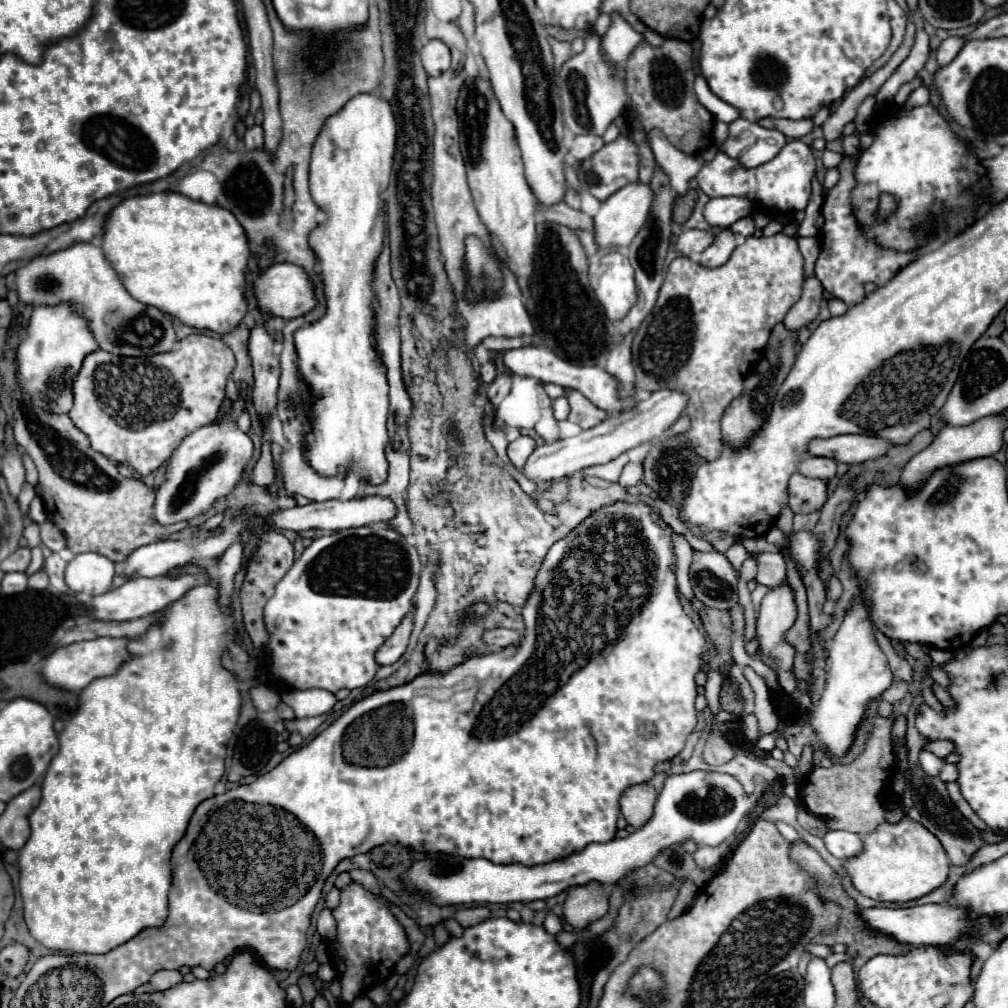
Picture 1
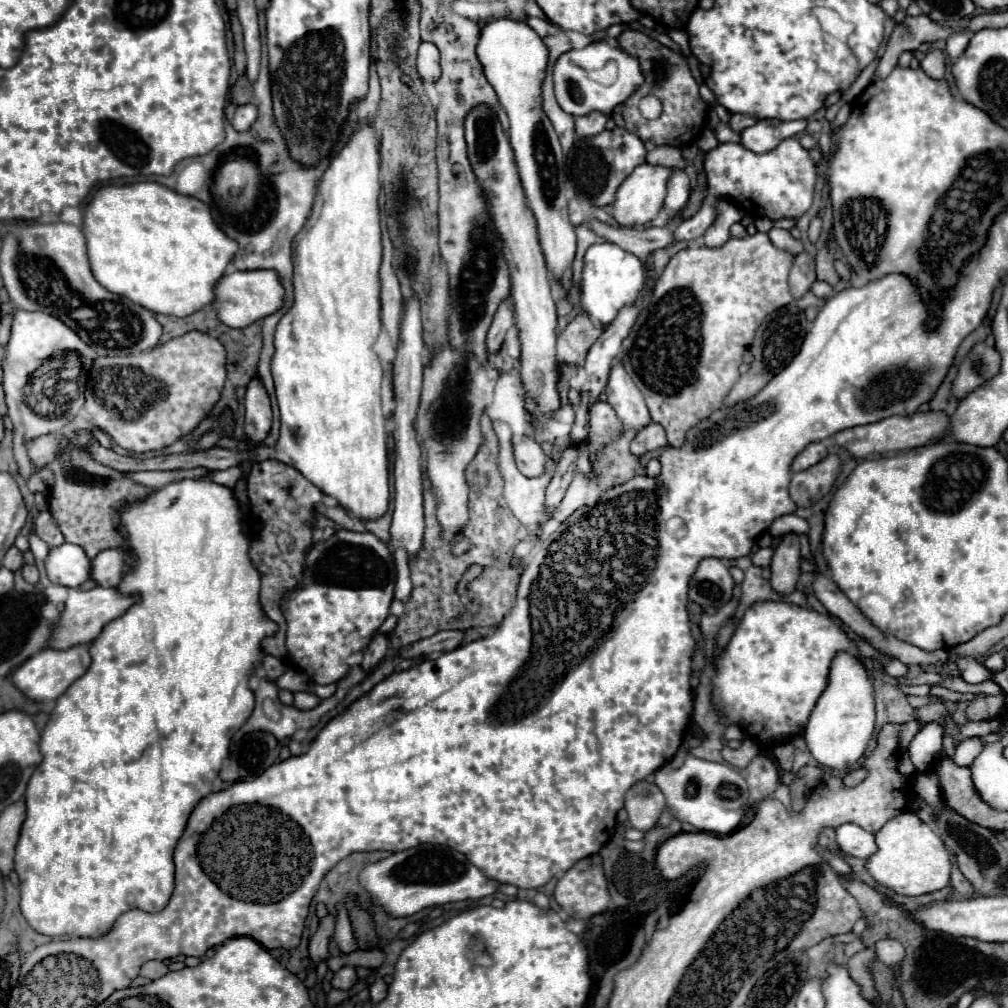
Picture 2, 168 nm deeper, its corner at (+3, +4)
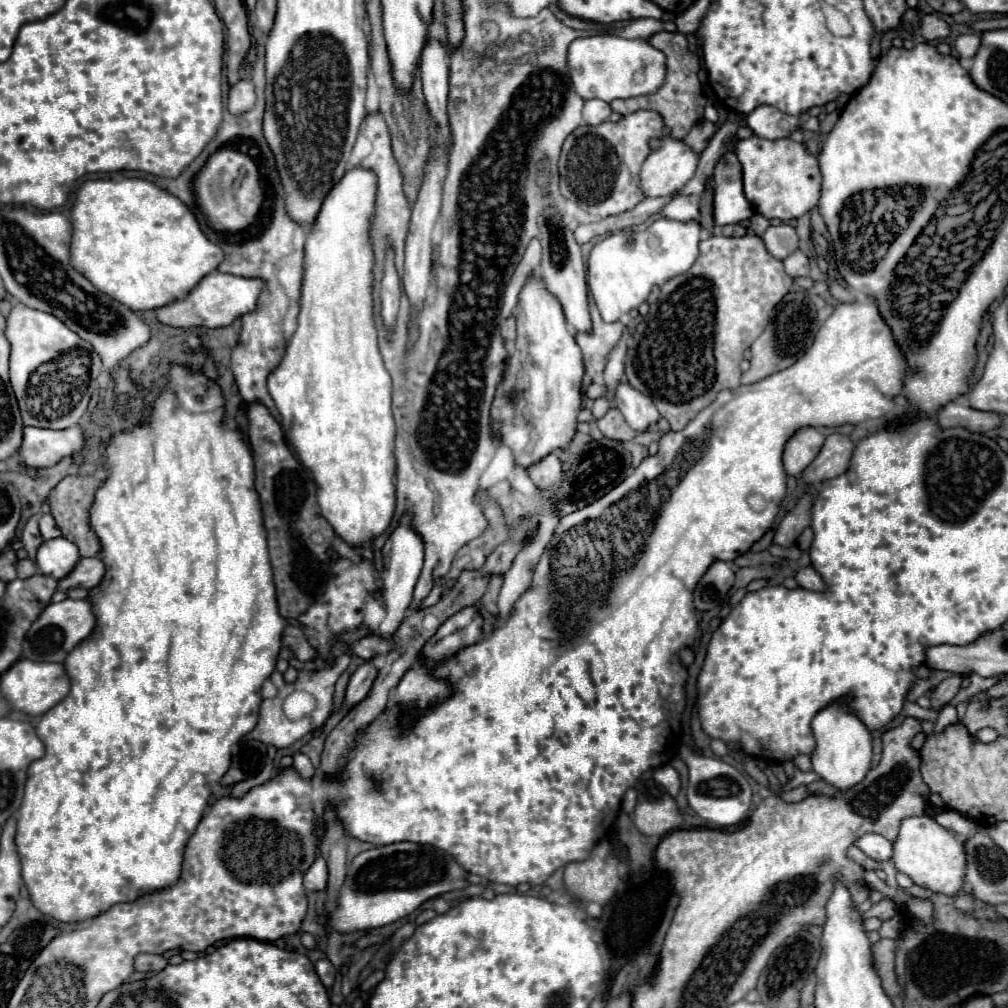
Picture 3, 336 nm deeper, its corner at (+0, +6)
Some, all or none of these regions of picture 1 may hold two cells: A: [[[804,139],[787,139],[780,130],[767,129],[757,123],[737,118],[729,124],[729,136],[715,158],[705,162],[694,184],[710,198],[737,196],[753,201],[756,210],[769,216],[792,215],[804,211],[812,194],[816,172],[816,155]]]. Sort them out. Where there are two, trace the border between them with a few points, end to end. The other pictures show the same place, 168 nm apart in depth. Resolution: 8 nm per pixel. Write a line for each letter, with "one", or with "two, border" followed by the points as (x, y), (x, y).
A: two, border (788, 140), (768, 161), (749, 168), (746, 168), (727, 153), (719, 151)

